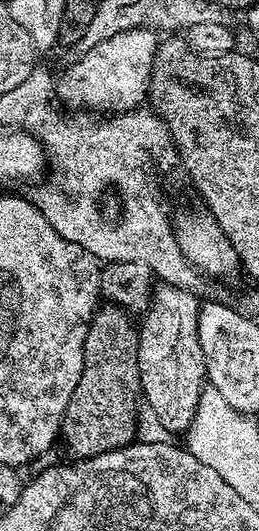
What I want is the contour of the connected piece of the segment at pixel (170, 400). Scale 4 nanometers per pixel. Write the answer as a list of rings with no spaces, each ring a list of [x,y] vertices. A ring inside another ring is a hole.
[[[155,299],[150,300],[149,306],[146,308],[147,316],[143,319],[143,328],[137,331],[137,354],[139,357],[139,365],[137,374],[139,376],[139,390],[142,398],[147,398],[146,406],[153,413],[157,413],[157,421],[161,421],[161,425],[165,425],[165,429],[169,429],[172,433],[186,432],[187,426],[193,421],[193,413],[197,413],[197,401],[201,397],[207,378],[207,367],[203,363],[203,354],[201,353],[201,341],[199,340],[199,309],[200,300],[195,299]]]

